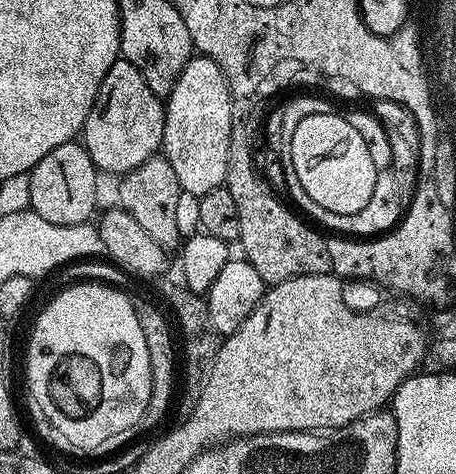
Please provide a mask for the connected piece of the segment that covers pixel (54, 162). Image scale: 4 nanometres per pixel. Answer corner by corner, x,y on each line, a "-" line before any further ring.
71,140
62,146
54,146
54,150
50,150
42,162
33,166
30,173
31,211
46,218
46,222
54,222
58,226
89,223
97,211
96,176
98,169
83,143

